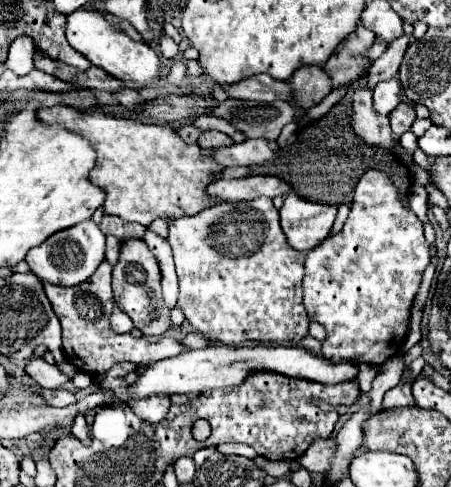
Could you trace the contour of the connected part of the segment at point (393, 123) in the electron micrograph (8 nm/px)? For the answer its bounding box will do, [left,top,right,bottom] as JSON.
[390,103,416,139]

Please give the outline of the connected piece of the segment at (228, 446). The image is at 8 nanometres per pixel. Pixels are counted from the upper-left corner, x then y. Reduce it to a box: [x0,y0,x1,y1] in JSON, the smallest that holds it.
[216,443,256,459]

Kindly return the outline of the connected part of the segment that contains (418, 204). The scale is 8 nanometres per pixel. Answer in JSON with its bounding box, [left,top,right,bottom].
[408,187,428,221]

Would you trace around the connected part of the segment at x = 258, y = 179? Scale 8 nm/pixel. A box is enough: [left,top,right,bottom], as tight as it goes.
[206,175,290,201]

